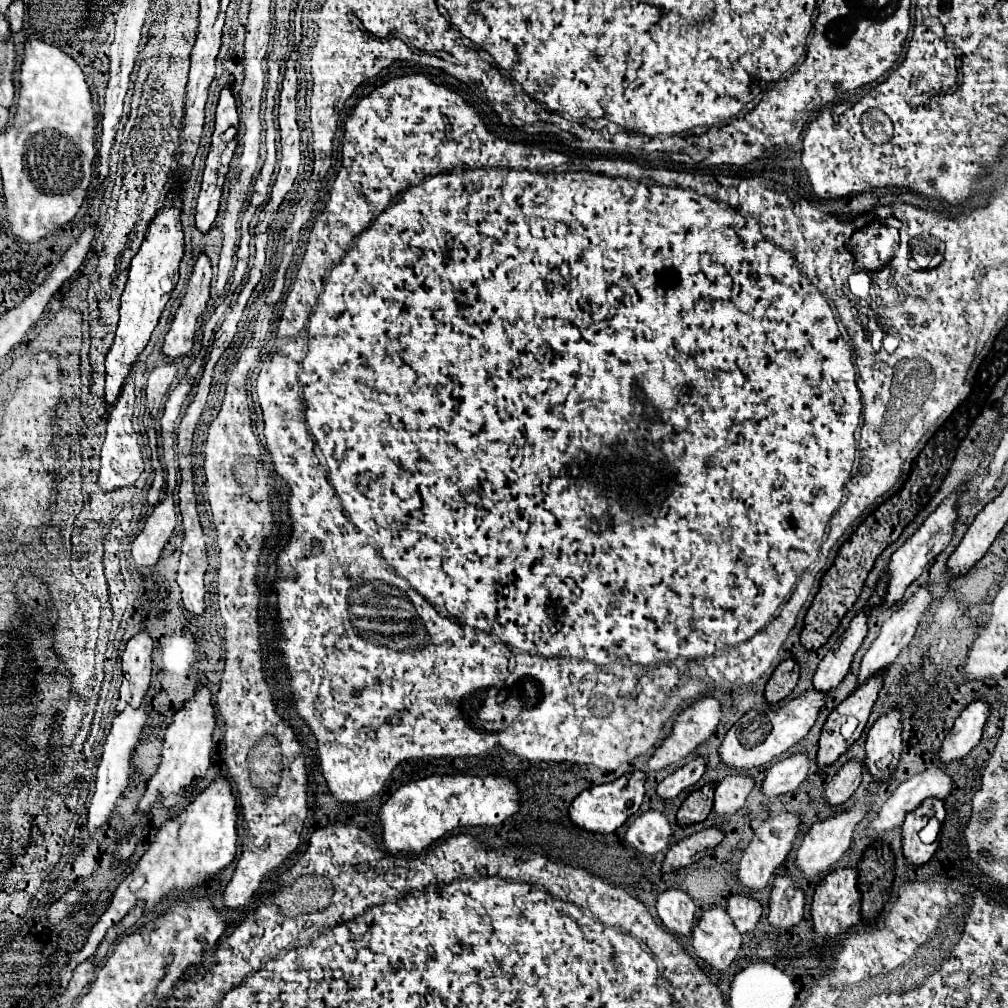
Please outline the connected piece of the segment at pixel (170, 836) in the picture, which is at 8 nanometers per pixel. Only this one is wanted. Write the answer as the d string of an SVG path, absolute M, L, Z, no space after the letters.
M216 778L214 782L210 782L178 816L174 816L172 820L166 820L156 830L154 842L150 844L146 854L140 858L136 868L118 884L108 910L92 928L84 948L80 952L74 952L68 966L62 968L60 992L66 990L66 984L72 978L72 970L96 952L106 930L118 924L128 914L128 910L134 908L136 900L144 900L146 908L154 910L154 906L160 904L162 896L166 896L170 890L188 890L204 882L202 878L212 878L224 866L228 866L236 856L236 838L238 838L236 822L238 822L236 798L226 778Z

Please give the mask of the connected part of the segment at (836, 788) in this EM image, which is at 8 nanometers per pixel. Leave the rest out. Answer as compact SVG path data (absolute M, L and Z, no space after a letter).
M848 760L844 766L838 768L834 778L826 784L826 798L830 806L840 806L854 794L862 780L862 768L862 760Z

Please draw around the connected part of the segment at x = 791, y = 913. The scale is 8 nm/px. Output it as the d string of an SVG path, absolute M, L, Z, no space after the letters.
M776 874L774 888L768 902L768 920L776 928L792 928L802 920L804 912L804 892L796 888L794 880L788 874Z

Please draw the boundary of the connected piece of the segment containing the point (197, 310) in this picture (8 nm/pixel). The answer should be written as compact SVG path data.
M200 254L200 258L196 260L196 266L192 270L192 276L186 284L182 304L176 310L174 322L164 338L164 346L162 346L164 358L178 358L178 356L184 356L190 352L190 348L194 344L196 322L208 304L210 280L212 280L210 260L206 254Z

